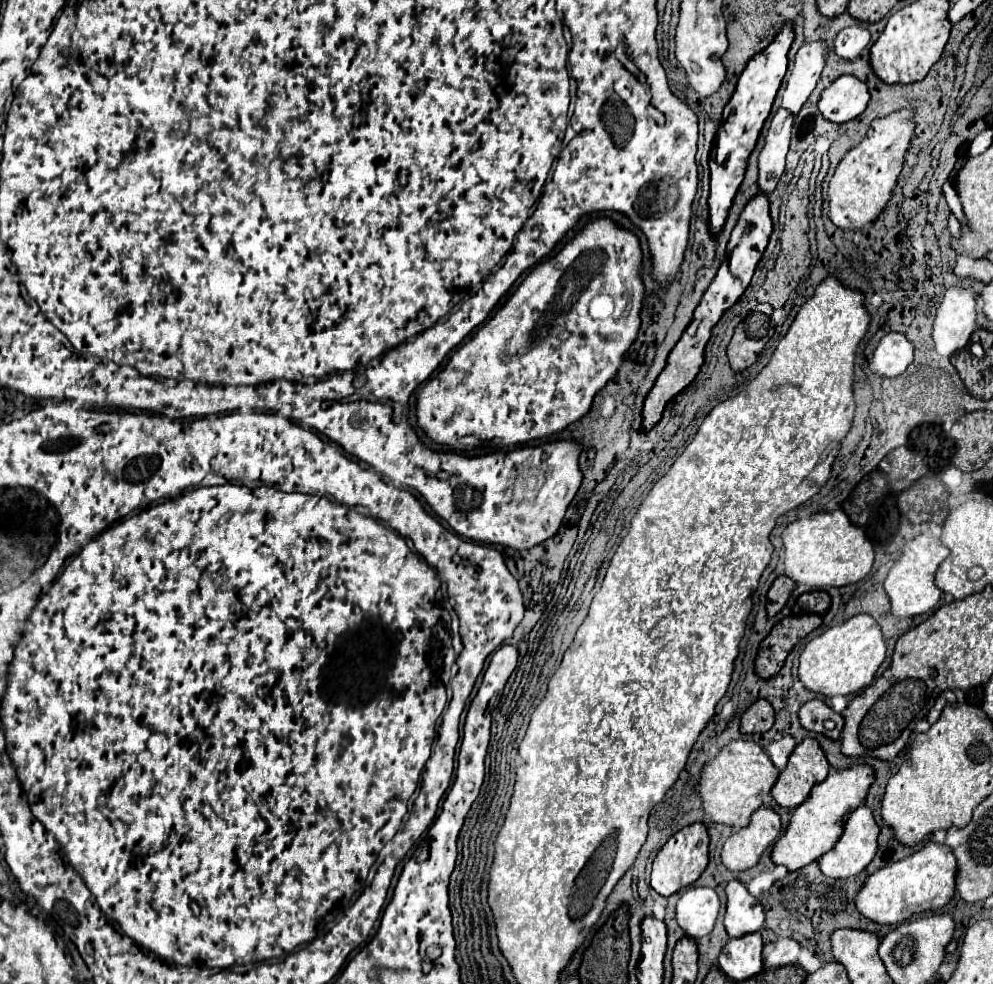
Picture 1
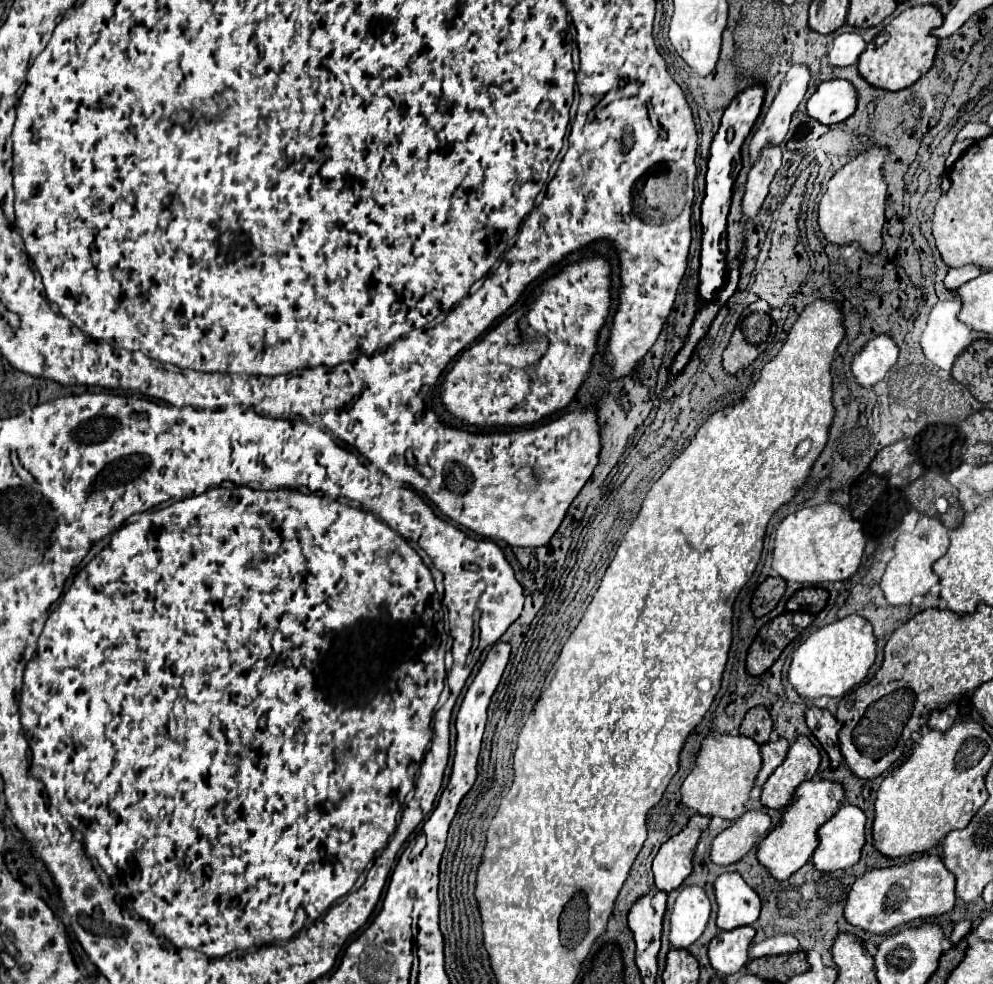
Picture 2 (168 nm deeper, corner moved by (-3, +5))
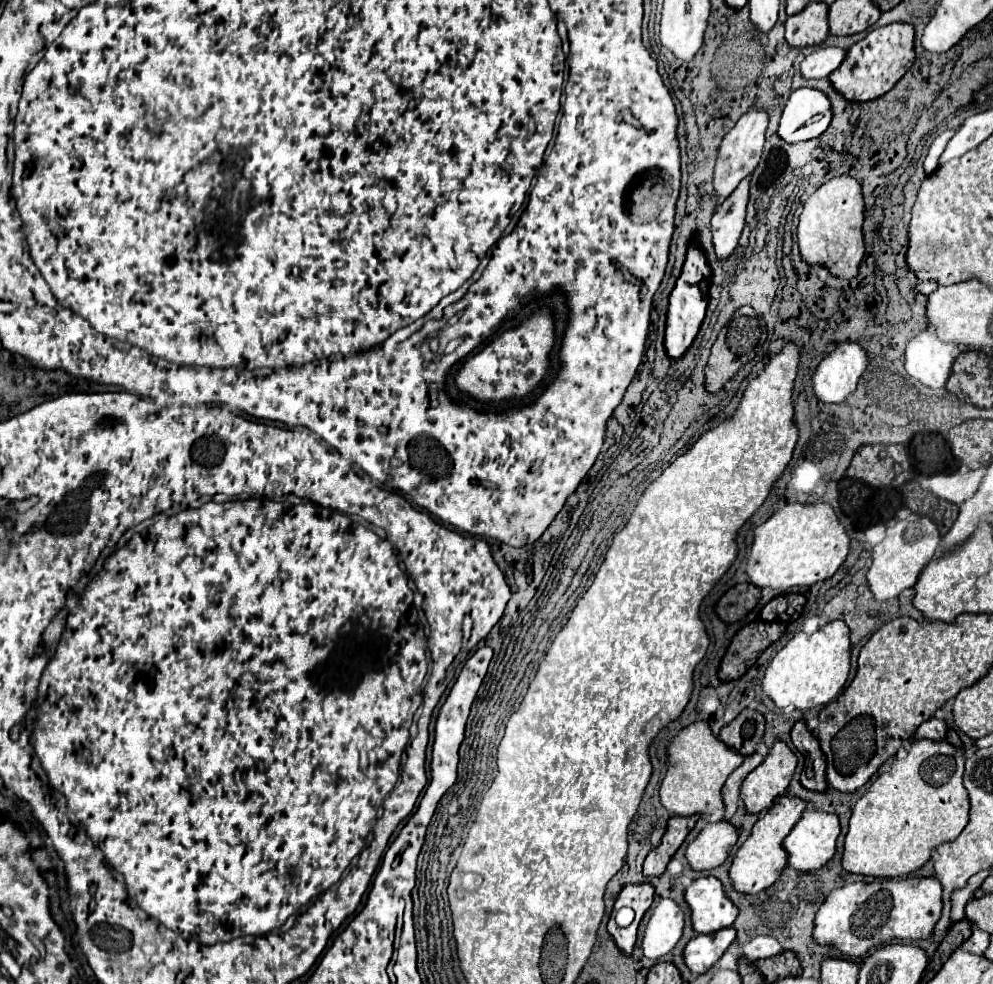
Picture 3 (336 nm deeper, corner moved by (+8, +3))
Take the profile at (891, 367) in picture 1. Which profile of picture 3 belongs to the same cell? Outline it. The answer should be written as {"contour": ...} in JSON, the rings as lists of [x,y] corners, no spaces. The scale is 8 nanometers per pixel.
{"contour":[[[856,342],[838,344],[814,370],[810,386],[824,404],[840,404],[854,390],[868,366],[868,354]]]}

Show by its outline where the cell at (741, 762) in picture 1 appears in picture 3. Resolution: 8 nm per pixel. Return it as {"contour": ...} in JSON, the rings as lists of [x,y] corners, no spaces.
{"contour":[[[706,722],[682,728],[666,746],[666,776],[660,784],[660,802],[674,816],[712,814],[722,804],[722,784],[742,764],[742,756],[714,738]]]}

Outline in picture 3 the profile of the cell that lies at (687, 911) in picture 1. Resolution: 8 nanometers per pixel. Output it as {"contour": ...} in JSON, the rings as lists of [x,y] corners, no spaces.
{"contour":[[[664,898],[652,912],[644,938],[642,952],[646,958],[662,958],[666,956],[682,936],[684,928],[684,912],[670,898]]]}

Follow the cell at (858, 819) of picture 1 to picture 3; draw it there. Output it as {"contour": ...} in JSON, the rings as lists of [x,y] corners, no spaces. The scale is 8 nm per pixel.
{"contour":[[[806,808],[782,842],[788,854],[788,866],[802,872],[822,868],[836,852],[838,834],[840,824],[836,814]]]}

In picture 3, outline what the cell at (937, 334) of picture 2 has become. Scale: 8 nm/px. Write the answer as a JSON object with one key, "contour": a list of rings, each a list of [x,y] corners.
{"contour":[[[926,328],[910,340],[906,348],[904,368],[908,376],[914,378],[914,382],[920,382],[933,390],[945,388],[958,354],[960,346],[940,342],[938,336],[930,328]]]}

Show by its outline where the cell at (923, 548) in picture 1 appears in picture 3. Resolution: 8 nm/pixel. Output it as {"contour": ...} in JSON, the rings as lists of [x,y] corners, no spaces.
{"contour":[[[910,514],[904,520],[898,520],[894,526],[886,528],[886,538],[872,548],[872,566],[866,574],[868,588],[876,600],[896,598],[902,590],[912,588],[918,580],[920,570],[932,560],[936,548],[940,546],[940,532],[928,516]]]}

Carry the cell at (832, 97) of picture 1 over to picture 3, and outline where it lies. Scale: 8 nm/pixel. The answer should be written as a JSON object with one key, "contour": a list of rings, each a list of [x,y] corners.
{"contour":[[[798,88],[786,100],[776,134],[788,144],[798,144],[820,136],[830,120],[832,108],[826,94],[814,88]]]}

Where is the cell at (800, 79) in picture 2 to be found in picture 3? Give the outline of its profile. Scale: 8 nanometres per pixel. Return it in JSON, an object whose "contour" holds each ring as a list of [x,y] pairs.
{"contour":[[[750,110],[746,112],[736,124],[734,128],[722,138],[722,144],[718,148],[718,158],[716,158],[716,166],[714,166],[714,192],[718,198],[718,204],[722,204],[732,190],[748,176],[752,174],[752,170],[756,168],[760,154],[762,154],[762,146],[764,146],[764,134],[766,134],[766,124],[768,124],[768,116],[764,110]]]}

